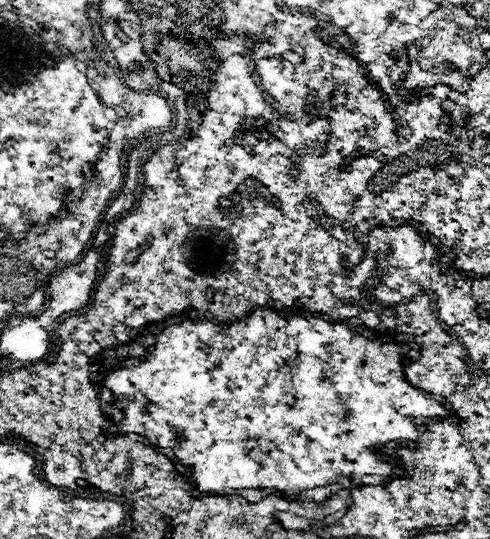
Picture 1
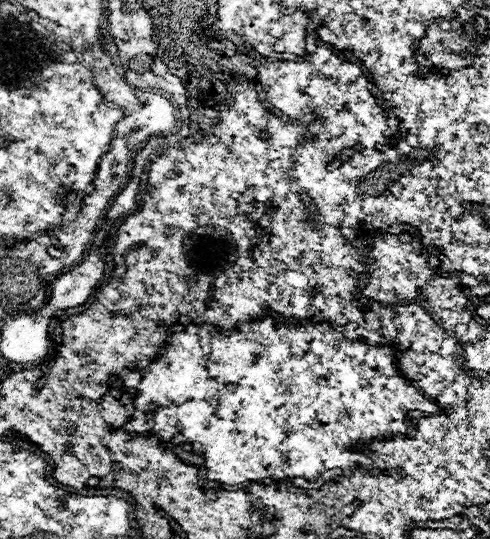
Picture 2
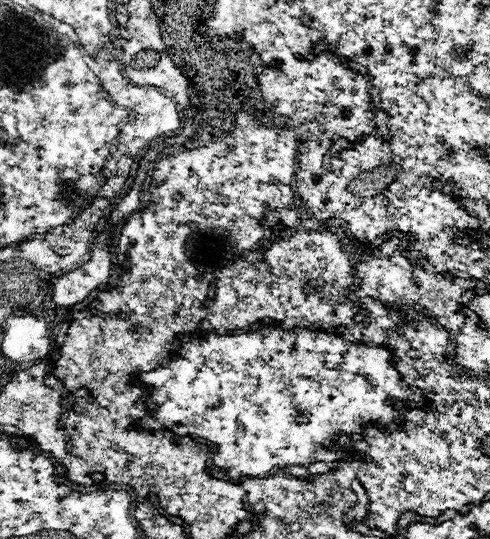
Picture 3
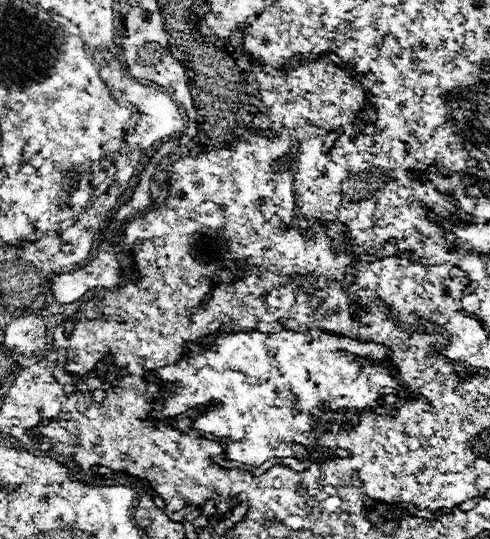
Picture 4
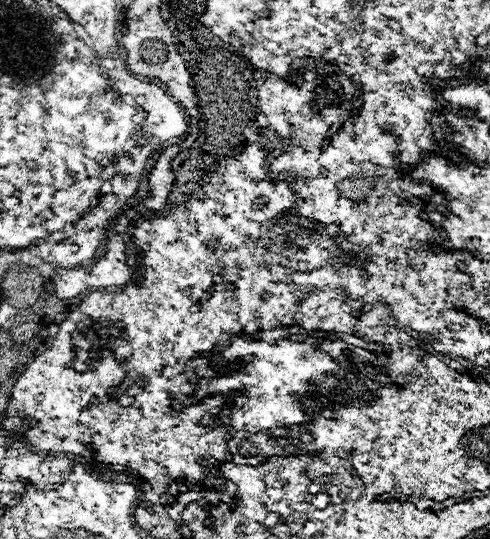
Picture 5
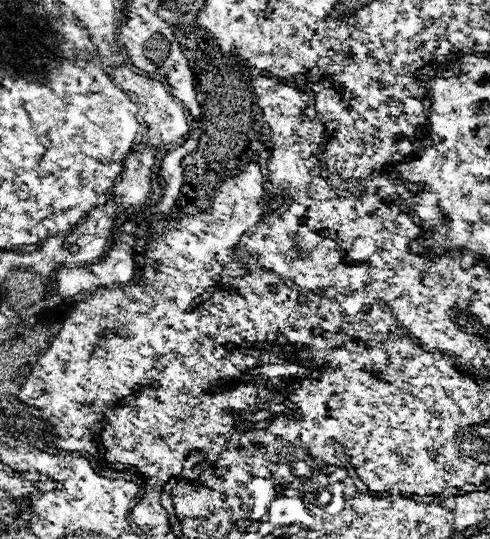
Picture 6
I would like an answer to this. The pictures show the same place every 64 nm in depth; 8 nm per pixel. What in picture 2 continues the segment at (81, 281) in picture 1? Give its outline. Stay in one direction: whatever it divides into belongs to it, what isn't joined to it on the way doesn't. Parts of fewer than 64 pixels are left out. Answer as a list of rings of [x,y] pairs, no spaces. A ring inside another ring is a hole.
[[[92,250],[82,264],[78,264],[70,272],[66,272],[66,274],[62,274],[62,276],[58,276],[58,278],[54,278],[49,282],[51,296],[48,305],[55,310],[66,310],[82,306],[90,298],[92,290],[98,286],[102,276],[104,276],[104,260],[100,258],[100,254],[96,250]]]

